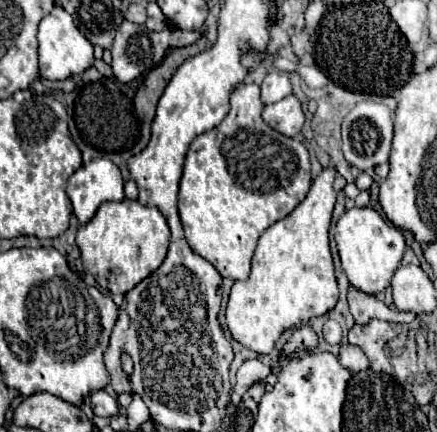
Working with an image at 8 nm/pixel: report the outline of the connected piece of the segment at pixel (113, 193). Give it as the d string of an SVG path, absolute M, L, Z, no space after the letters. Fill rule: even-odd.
M93 159L69 177L67 195L75 217L85 225L93 219L101 203L123 201L121 171L109 159Z

